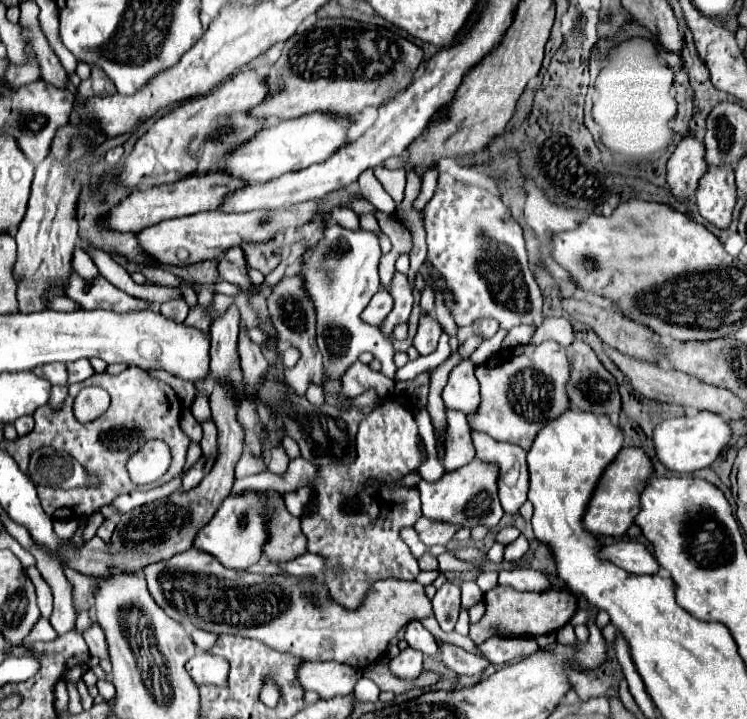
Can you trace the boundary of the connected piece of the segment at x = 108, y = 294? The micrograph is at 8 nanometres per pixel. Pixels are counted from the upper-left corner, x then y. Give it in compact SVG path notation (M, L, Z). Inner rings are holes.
M74 270L70 272L68 284L64 286L64 294L72 298L82 308L94 310L94 308L106 308L114 312L128 312L128 310L142 310L150 304L144 300L138 300L134 296L128 296L114 284L110 284L104 276L98 276L98 282L86 282L84 278L78 278Z

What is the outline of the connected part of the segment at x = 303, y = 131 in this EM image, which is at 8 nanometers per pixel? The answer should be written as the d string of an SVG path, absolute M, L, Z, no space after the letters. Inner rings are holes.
M312 112L294 120L280 120L266 126L250 142L234 150L224 162L224 172L244 178L250 184L264 184L282 174L304 170L306 166L324 162L336 150L348 144L348 126L342 124L342 118L332 112Z

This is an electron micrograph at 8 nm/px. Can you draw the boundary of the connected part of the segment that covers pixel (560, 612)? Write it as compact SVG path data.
M496 586L484 596L486 614L480 622L470 624L470 638L476 644L486 642L492 636L498 638L534 638L542 634L552 634L566 626L574 612L578 610L578 598L570 590L548 588L544 592L520 592L510 586Z

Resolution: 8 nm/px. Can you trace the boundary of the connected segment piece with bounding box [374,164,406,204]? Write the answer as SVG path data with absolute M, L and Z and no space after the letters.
M378 164L374 168L374 176L380 180L384 190L394 198L396 204L402 202L404 198L404 186L406 186L406 174L398 174L398 170L390 170L388 166Z

